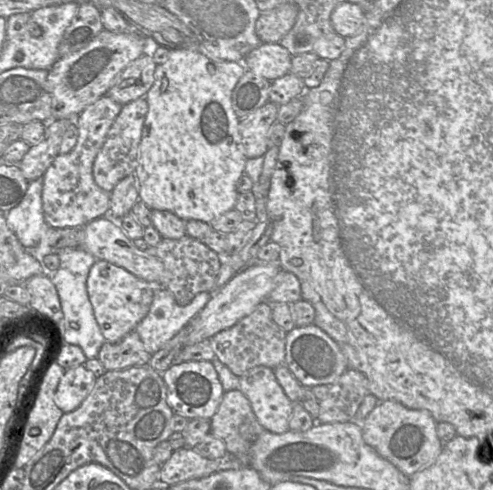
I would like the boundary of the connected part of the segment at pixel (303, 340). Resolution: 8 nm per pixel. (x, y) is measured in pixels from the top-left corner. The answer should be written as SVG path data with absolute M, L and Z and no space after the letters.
M314 323L295 326L286 334L285 365L302 387L330 386L347 370L347 361L339 345Z

